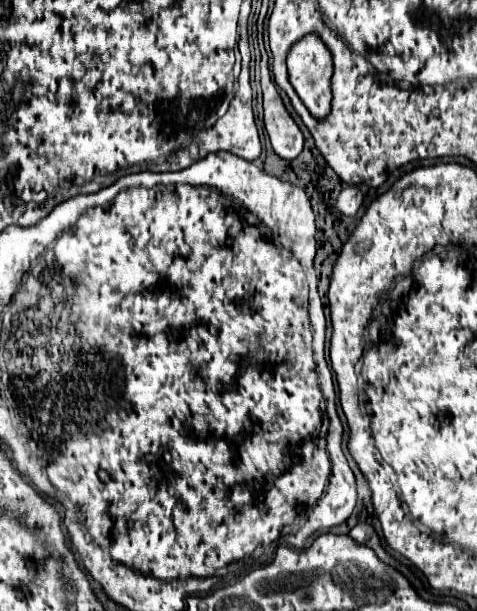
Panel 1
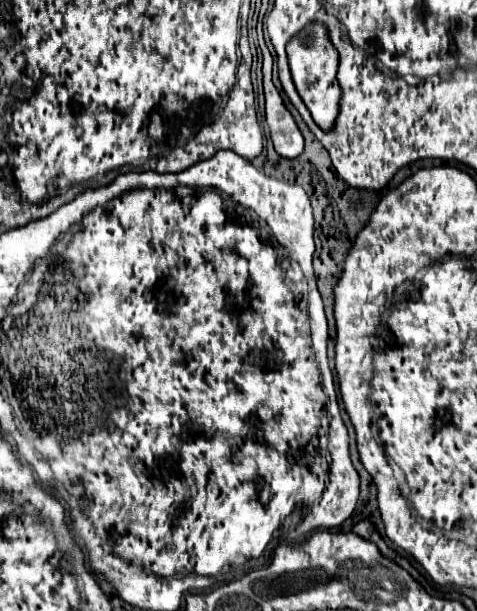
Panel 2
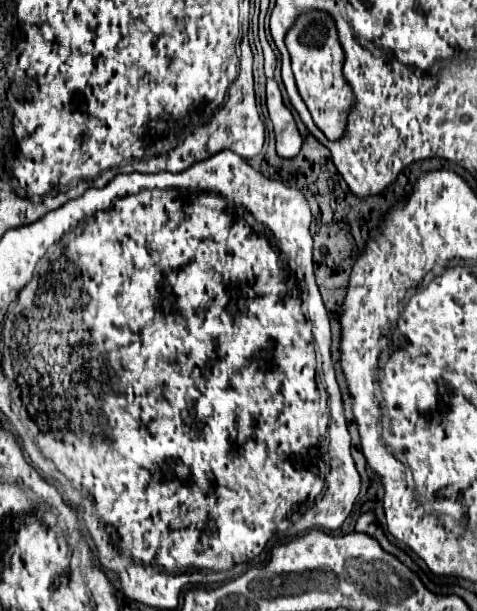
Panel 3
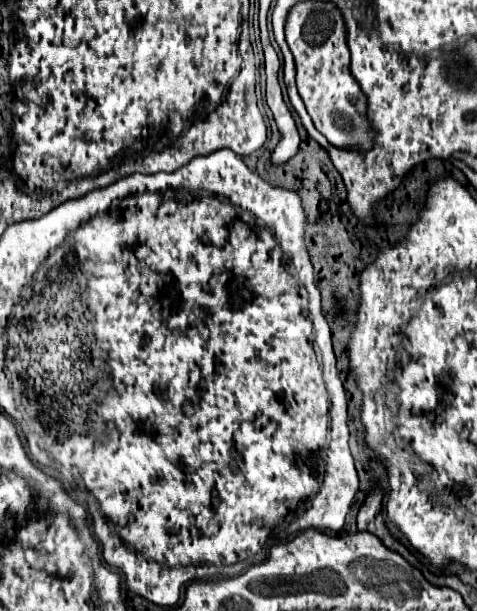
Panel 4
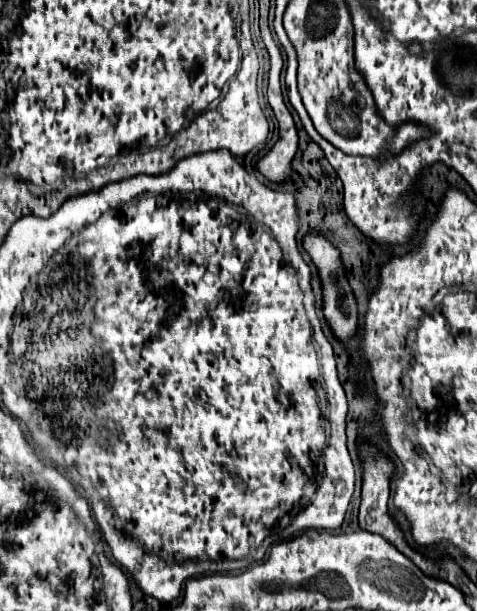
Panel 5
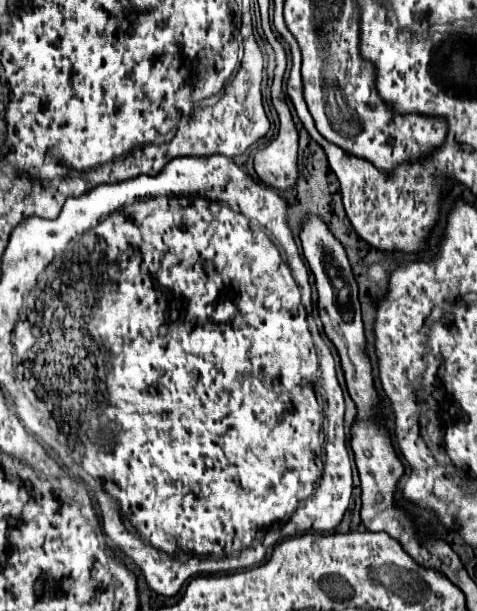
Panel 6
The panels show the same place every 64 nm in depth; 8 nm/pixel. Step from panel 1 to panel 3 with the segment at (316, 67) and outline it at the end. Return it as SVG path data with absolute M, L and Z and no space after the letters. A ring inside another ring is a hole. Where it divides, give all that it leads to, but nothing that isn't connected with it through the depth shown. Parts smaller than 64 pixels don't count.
M320 10L304 12L304 16L298 16L296 24L288 30L286 48L292 56L292 70L296 76L298 92L306 102L314 124L330 140L340 140L340 136L344 136L346 120L356 104L356 98L352 96L352 88L348 88L342 74L344 50L338 44L338 30L332 16Z

